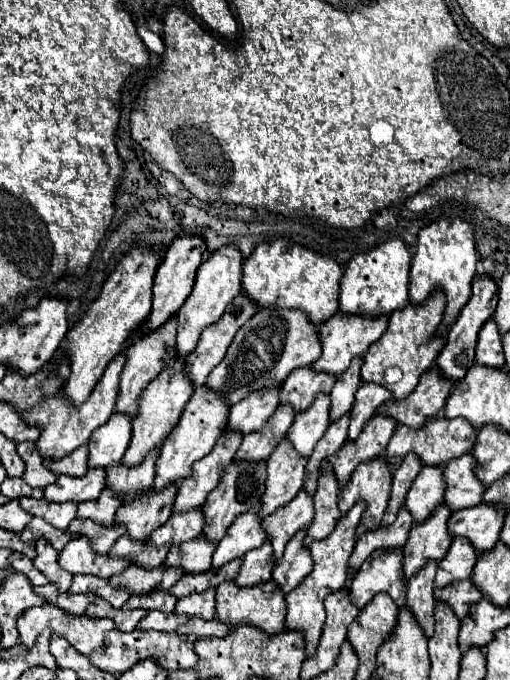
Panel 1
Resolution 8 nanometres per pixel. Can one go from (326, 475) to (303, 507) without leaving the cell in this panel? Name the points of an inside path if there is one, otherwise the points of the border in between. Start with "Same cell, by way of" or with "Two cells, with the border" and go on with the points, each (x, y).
Two cells, with the border (308, 526), (310, 526), (310, 524), (313, 522), (315, 516), (313, 496)

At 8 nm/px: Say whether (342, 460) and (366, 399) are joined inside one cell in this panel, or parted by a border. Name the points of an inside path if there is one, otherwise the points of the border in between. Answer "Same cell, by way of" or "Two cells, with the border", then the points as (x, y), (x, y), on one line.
Two cells, with the border (348, 440), (357, 439), (357, 437), (361, 434), (361, 431), (363, 430), (365, 423), (368, 423), (369, 419), (372, 419), (377, 413)

